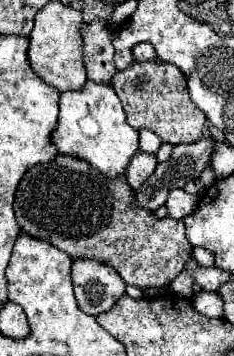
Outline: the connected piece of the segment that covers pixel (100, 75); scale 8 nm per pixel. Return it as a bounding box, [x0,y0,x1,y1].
[82,20,118,84]

